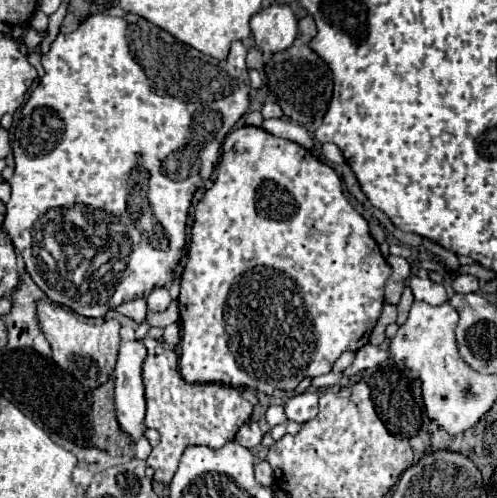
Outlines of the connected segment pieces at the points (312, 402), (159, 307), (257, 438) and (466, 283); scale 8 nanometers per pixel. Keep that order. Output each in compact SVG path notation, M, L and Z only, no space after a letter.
M303 392L297 396L291 396L285 404L285 414L289 420L305 424L307 420L315 418L319 412L319 396L315 392Z
M155 288L149 296L147 296L147 306L153 312L163 312L167 310L167 306L171 304L171 296L167 288Z
M253 420L245 422L245 426L241 426L241 430L239 430L237 436L235 436L235 440L237 440L241 446L245 446L245 448L257 446L257 444L261 442L261 438L263 438L263 432L261 432L259 424L253 422Z
M459 274L459 276L453 280L453 290L455 290L455 292L461 292L461 294L477 292L477 290L479 290L477 278L471 276L471 274Z

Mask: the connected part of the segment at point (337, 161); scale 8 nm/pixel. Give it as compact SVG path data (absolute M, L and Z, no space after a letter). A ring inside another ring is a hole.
M331 142L323 144L323 146L321 146L321 152L323 152L323 156L325 156L331 164L335 164L335 166L341 166L341 164L345 162L341 150L339 150L335 144L331 144Z

